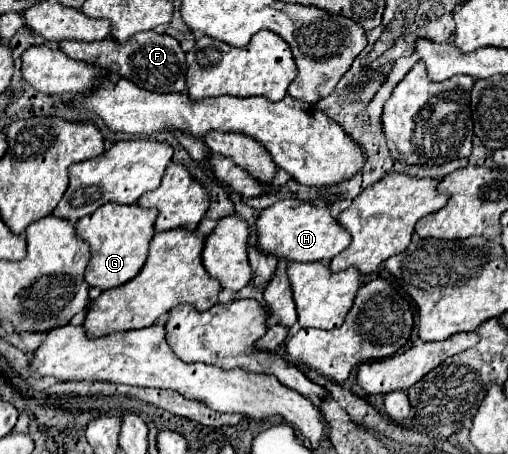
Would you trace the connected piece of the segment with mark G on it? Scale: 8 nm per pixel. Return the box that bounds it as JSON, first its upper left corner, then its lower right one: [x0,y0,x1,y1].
[76,202,158,290]

